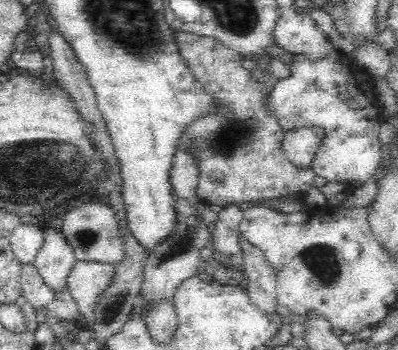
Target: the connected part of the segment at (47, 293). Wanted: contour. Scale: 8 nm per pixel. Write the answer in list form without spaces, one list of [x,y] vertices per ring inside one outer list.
[[[21,262],[19,279],[24,295],[34,309],[49,305],[54,299],[54,291],[45,283],[45,278],[39,273],[34,262]]]

